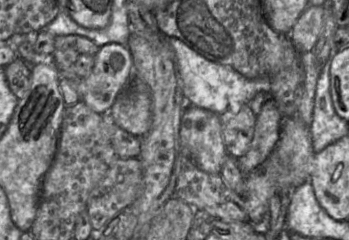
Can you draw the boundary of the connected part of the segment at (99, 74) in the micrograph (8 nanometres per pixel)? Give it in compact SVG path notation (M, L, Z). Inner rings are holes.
M107 43L95 54L95 64L91 73L77 83L80 100L96 113L109 113L117 95L131 78L133 60L127 46Z

